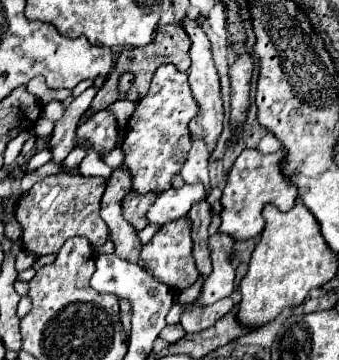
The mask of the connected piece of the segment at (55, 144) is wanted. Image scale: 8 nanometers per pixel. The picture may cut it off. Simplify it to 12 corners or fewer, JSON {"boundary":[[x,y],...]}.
{"boundary":[[97,89],[75,97],[49,139],[53,163],[75,147],[77,125]]}

